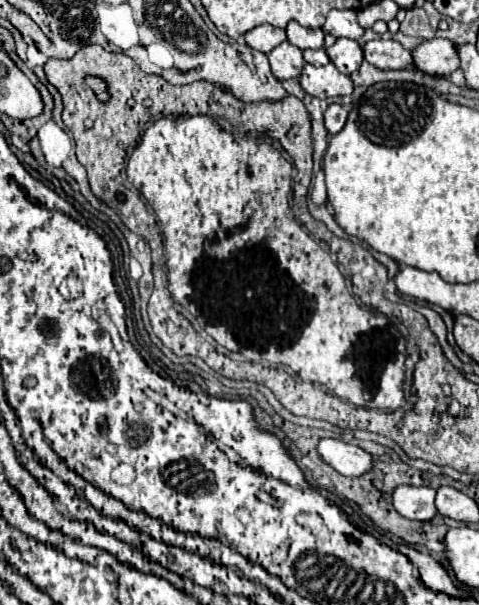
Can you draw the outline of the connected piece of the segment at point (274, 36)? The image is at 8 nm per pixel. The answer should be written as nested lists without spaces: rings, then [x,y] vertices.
[[[273,25],[253,27],[253,29],[247,31],[247,35],[245,35],[247,45],[251,45],[253,49],[263,51],[263,53],[269,53],[273,47],[277,47],[277,45],[283,43],[285,39],[287,39],[285,29],[279,29],[279,27],[273,27]]]

